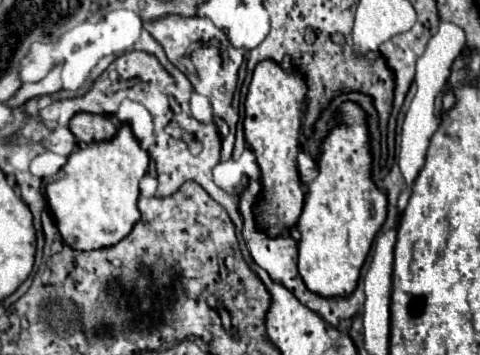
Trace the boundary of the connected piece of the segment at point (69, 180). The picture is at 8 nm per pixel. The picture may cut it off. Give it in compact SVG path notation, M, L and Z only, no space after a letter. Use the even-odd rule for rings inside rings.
M122 123L116 131L116 135L108 141L94 141L88 143L86 147L78 147L76 151L70 153L68 163L52 177L44 179L44 189L46 189L46 197L48 197L48 205L54 213L56 225L60 229L60 235L64 239L64 243L72 245L74 249L80 251L90 251L90 249L102 249L102 247L110 247L114 243L118 243L120 239L124 239L134 223L140 219L140 211L138 211L138 183L140 179L146 175L148 171L148 153L140 147L138 139L134 137L132 129Z

